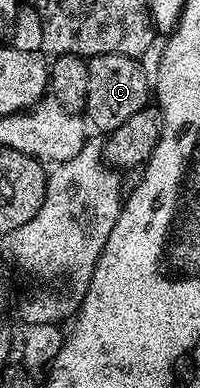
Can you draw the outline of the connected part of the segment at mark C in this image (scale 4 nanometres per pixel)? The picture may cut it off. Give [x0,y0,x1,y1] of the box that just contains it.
[86,53,151,134]

